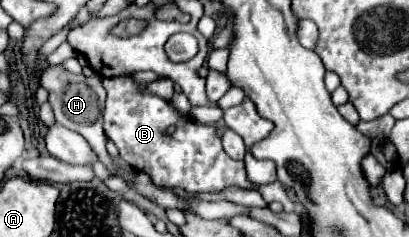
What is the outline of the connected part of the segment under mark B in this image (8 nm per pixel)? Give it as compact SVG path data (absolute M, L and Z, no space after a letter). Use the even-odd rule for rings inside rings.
M123 74L103 78L106 90L106 102L103 111L103 129L106 137L118 147L120 157L138 171L144 171L156 181L156 185L182 187L190 193L220 193L226 187L254 187L262 193L266 203L280 201L283 211L294 212L294 203L288 197L280 181L270 185L252 185L246 177L242 161L234 161L222 149L220 135L212 125L186 123L176 117L176 109L158 95L146 95L140 91L140 85L132 74ZM176 125L174 135L168 135L166 129Z

